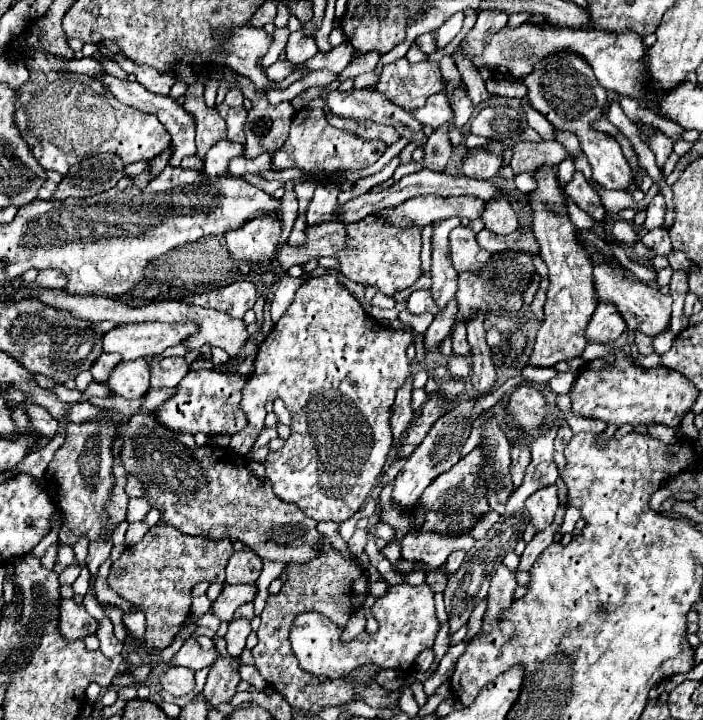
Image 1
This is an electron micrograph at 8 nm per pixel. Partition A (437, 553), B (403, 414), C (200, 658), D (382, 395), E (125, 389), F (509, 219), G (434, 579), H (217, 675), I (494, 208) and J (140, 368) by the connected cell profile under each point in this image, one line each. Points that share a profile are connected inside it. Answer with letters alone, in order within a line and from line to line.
A
B
C
D
E J
F I
G
H

